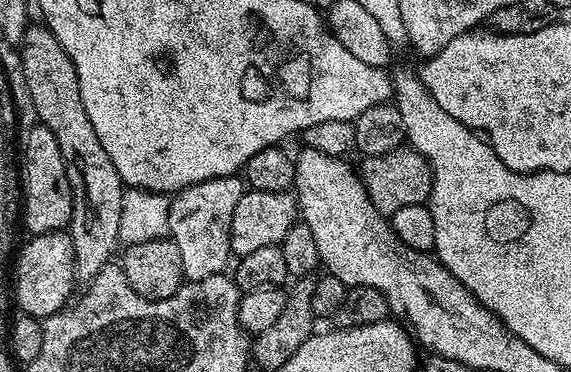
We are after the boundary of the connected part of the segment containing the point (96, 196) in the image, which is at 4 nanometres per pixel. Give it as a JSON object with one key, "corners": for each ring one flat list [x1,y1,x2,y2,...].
{"corners":[[30,25,22,38,20,54,22,72,28,81,28,93,32,93,32,105,36,105,39,124,52,129,52,137,56,137,56,145,60,145,60,153,66,162,68,181,74,194,68,228,74,249,74,274,77,282,85,285,92,282,96,273,100,273,119,250,124,184,120,173,116,173,116,165,112,165,112,157,104,153,104,145,100,145,92,121,88,121,84,101,80,101,80,81,68,53,64,53,64,45,56,41,45,25]]}

